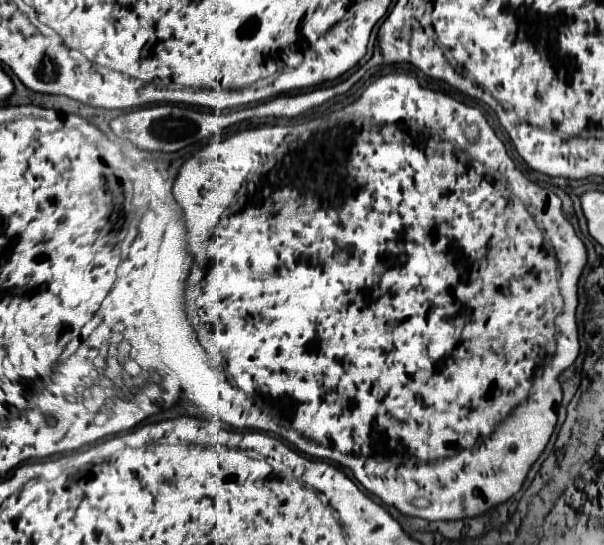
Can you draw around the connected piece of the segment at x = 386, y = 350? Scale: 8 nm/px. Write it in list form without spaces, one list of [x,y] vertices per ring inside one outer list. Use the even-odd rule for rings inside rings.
[[[387,74],[381,76],[353,104],[345,106],[343,110],[331,112],[329,116],[323,116],[323,118],[317,118],[317,120],[309,120],[305,124],[301,122],[302,119],[296,118],[284,125],[267,124],[249,127],[230,136],[227,135],[226,138],[223,138],[223,136],[210,137],[203,145],[203,148],[193,154],[181,166],[181,170],[179,170],[177,178],[175,178],[173,198],[183,208],[185,228],[187,228],[187,250],[189,250],[189,254],[193,256],[193,260],[197,264],[201,264],[201,262],[207,260],[207,270],[205,270],[205,276],[201,280],[201,292],[199,292],[199,296],[195,300],[197,302],[197,316],[199,316],[199,320],[203,324],[203,332],[205,332],[205,338],[203,338],[205,340],[205,350],[209,352],[211,358],[215,358],[215,360],[219,358],[219,362],[221,362],[221,364],[215,366],[215,368],[221,368],[221,372],[205,372],[205,380],[201,380],[201,388],[195,388],[193,392],[183,392],[183,400],[193,402],[197,408],[205,410],[205,414],[217,416],[219,420],[223,420],[225,424],[229,424],[229,426],[233,426],[237,430],[253,428],[253,430],[273,432],[273,434],[279,434],[279,438],[289,440],[301,452],[305,452],[305,454],[309,454],[313,458],[331,460],[331,462],[337,462],[341,466],[351,468],[353,476],[371,494],[379,496],[387,506],[395,506],[399,512],[403,512],[407,516],[417,516],[417,518],[423,518],[423,520],[461,520],[461,518],[481,516],[481,514],[489,512],[491,508],[497,508],[499,504],[507,502],[509,498],[513,498],[521,490],[521,486],[523,486],[523,482],[527,478],[529,468],[543,454],[543,450],[545,450],[545,446],[547,446],[547,442],[549,442],[549,438],[551,438],[551,434],[555,430],[559,398],[557,400],[555,398],[549,400],[549,396],[547,396],[545,398],[547,404],[549,404],[547,408],[545,406],[537,406],[537,404],[529,404],[529,402],[523,402],[523,400],[529,396],[529,388],[531,388],[531,382],[533,382],[533,376],[535,376],[537,370],[541,374],[541,370],[545,366],[549,366],[549,380],[553,380],[553,378],[559,378],[559,374],[563,370],[567,370],[577,360],[577,356],[579,356],[581,346],[579,346],[579,336],[577,336],[577,322],[567,322],[567,326],[559,332],[559,328],[555,328],[555,318],[557,318],[557,314],[561,314],[561,310],[565,310],[565,306],[569,306],[569,310],[573,310],[573,306],[579,304],[577,286],[579,286],[581,272],[585,270],[585,264],[587,264],[587,248],[585,248],[583,242],[579,242],[579,236],[575,234],[571,222],[565,218],[565,214],[561,210],[561,200],[553,192],[543,190],[537,184],[529,182],[515,168],[513,160],[509,158],[509,154],[505,150],[505,144],[497,138],[497,134],[489,125],[480,108],[467,106],[463,102],[453,100],[447,94],[441,94],[441,92],[435,92],[435,90],[429,90],[429,88],[423,88],[423,86],[419,86],[419,82],[417,82],[416,77],[413,75]],[[469,124],[477,124],[477,128],[479,128],[479,134],[475,136],[475,140],[467,140],[467,136],[465,136],[465,128]],[[555,256],[557,258],[565,258],[565,294],[559,292],[559,262],[557,262]],[[323,448],[337,450],[341,456],[323,456],[323,454],[327,454],[327,452],[323,452]],[[417,498],[427,498],[429,500],[429,506],[417,508],[415,502],[413,502]]]

